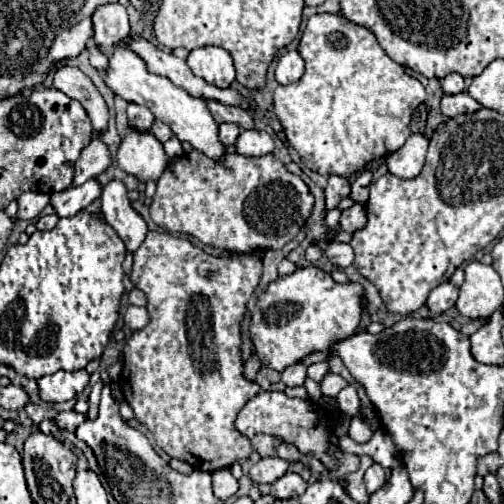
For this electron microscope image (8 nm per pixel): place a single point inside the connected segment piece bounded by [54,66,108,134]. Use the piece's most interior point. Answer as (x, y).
(72, 81)

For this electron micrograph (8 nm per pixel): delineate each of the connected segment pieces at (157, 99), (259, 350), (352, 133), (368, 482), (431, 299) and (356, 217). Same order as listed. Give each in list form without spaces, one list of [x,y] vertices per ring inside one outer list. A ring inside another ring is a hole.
[[[114,48],[112,56],[110,56],[110,68],[104,76],[104,82],[124,100],[150,108],[154,118],[168,124],[178,140],[190,142],[196,150],[204,152],[206,156],[212,156],[214,160],[220,160],[220,156],[224,156],[226,150],[224,150],[224,144],[220,144],[220,140],[216,136],[216,122],[214,122],[212,114],[208,112],[208,106],[200,98],[192,98],[182,88],[174,86],[168,78],[150,74],[144,68],[144,62],[134,52],[128,52],[126,48]]]
[[[316,266],[298,268],[294,274],[270,282],[264,294],[258,298],[252,314],[250,336],[254,352],[268,366],[282,372],[286,366],[300,362],[304,356],[316,350],[328,350],[332,340],[340,340],[338,336],[350,336],[356,332],[362,318],[362,296],[362,284],[338,284],[328,272]]]
[[[314,14],[302,32],[298,52],[306,64],[306,72],[298,82],[274,90],[274,112],[284,128],[288,144],[310,170],[326,176],[336,174],[350,178],[350,174],[362,170],[368,162],[400,148],[412,134],[412,112],[426,100],[426,90],[380,48],[376,36],[368,28],[340,14]]]
[[[372,464],[366,472],[364,472],[364,486],[368,490],[368,494],[380,490],[386,484],[386,472],[380,464]]]
[[[444,282],[430,292],[426,306],[430,308],[432,314],[442,314],[442,312],[454,308],[456,300],[458,300],[458,288],[452,282]]]
[[[354,204],[348,210],[344,210],[340,228],[336,228],[336,230],[344,230],[344,232],[352,234],[356,228],[364,228],[364,206],[362,204]]]

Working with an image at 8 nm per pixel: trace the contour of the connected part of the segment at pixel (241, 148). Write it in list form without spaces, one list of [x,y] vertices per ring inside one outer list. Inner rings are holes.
[[[244,130],[236,138],[236,152],[242,156],[264,156],[274,150],[274,140],[260,130]]]

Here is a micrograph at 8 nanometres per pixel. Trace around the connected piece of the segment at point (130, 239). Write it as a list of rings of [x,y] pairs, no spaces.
[[[110,180],[102,188],[102,214],[106,222],[116,230],[128,252],[134,252],[146,238],[144,218],[130,206],[128,190],[122,180]]]

